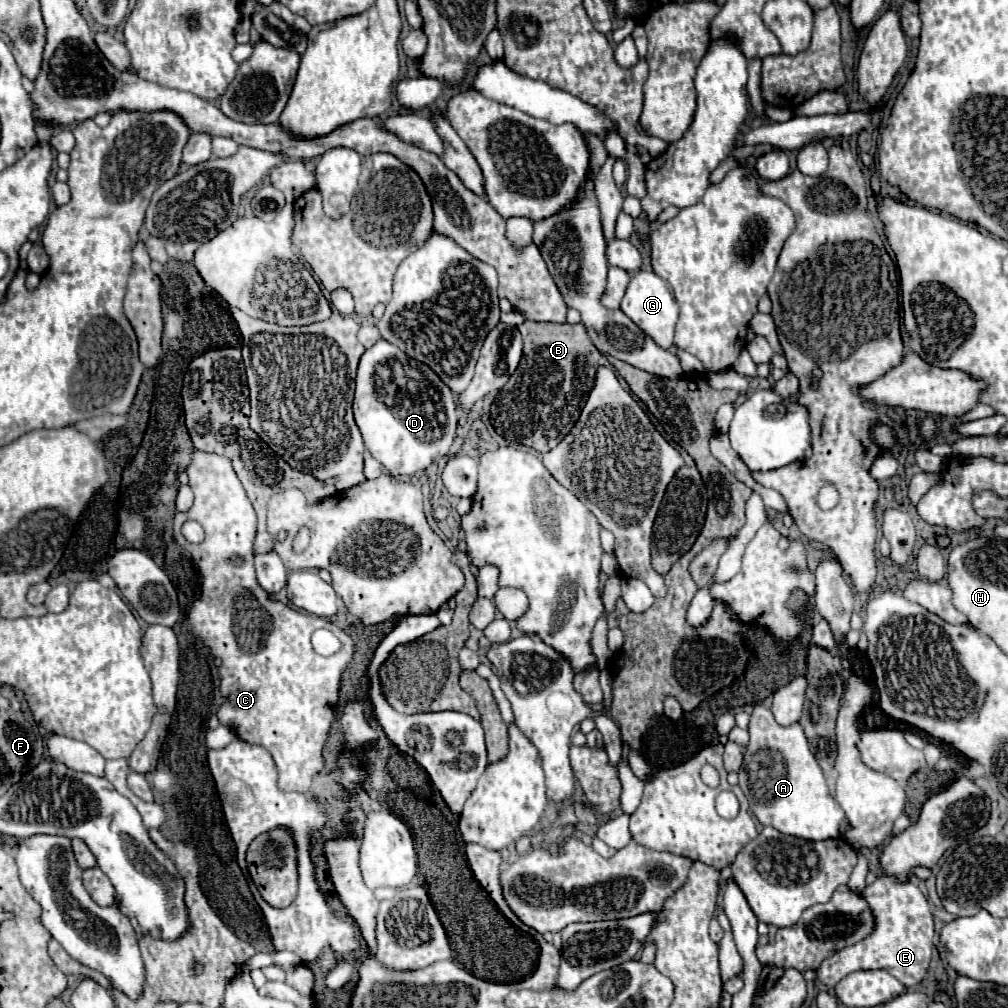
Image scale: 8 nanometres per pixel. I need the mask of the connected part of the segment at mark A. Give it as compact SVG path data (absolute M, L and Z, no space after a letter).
M756 706L750 718L750 744L744 752L744 762L738 772L738 786L746 794L750 812L760 824L768 824L782 834L804 840L828 840L840 836L844 810L830 796L824 774L810 752L808 740L800 724L788 728L778 726L772 712Z

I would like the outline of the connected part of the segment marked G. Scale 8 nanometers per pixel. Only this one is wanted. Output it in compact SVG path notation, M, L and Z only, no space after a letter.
M638 270L624 294L620 310L638 326L642 328L658 346L662 348L672 348L674 346L674 326L678 320L678 304L674 298L674 292L668 282L658 278L654 272L644 272Z

